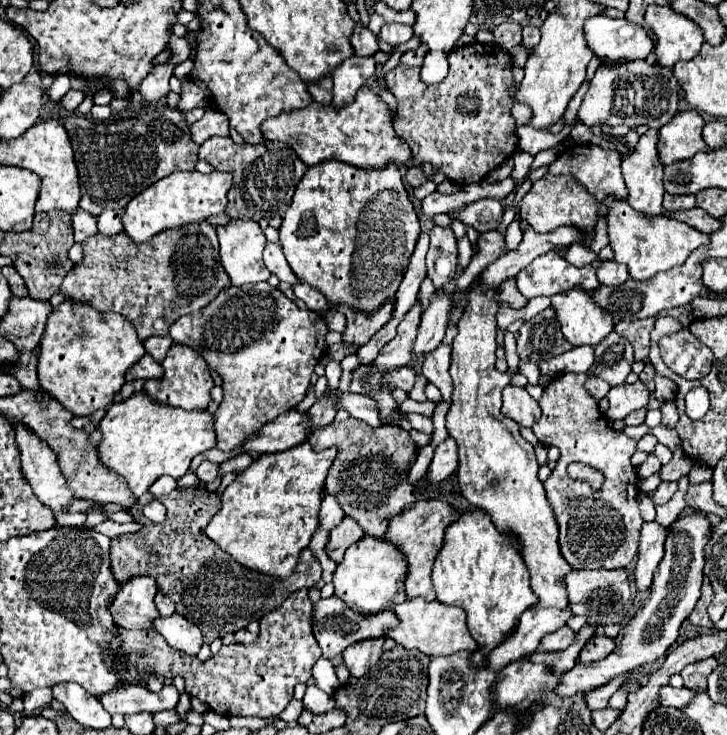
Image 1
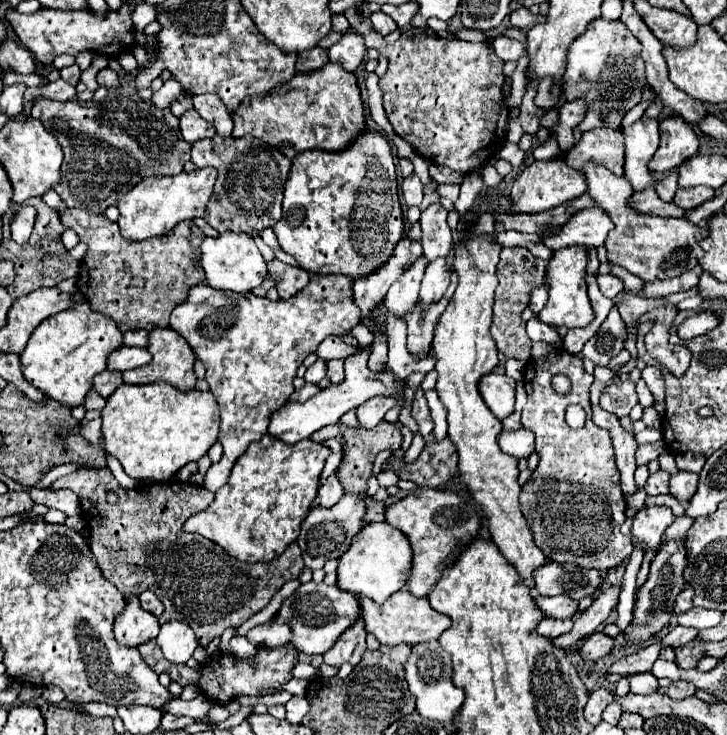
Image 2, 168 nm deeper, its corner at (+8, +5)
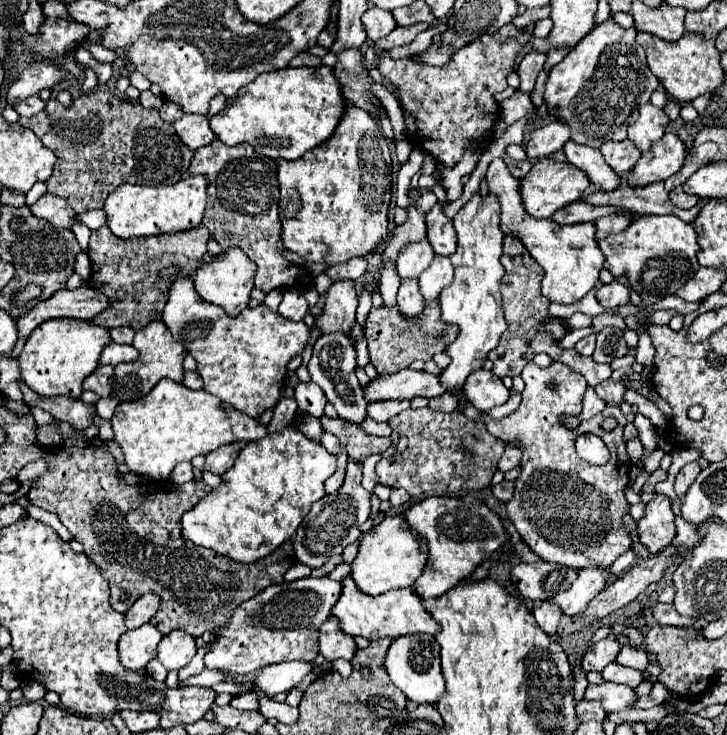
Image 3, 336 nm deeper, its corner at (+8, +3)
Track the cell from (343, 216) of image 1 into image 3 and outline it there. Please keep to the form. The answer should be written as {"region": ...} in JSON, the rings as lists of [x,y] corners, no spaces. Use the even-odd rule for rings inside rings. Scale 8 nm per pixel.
{"region":[[[352,104],[346,106],[346,114],[342,116],[336,132],[332,134],[332,138],[328,138],[324,144],[308,150],[302,158],[298,160],[278,160],[278,182],[280,182],[280,222],[282,222],[282,244],[284,248],[288,248],[290,252],[296,252],[300,258],[304,258],[306,262],[318,262],[318,264],[326,264],[326,266],[334,266],[340,262],[348,262],[350,258],[364,258],[366,254],[374,252],[376,248],[380,248],[384,244],[384,240],[390,236],[390,228],[388,228],[388,208],[390,208],[390,198],[392,198],[392,160],[390,160],[390,148],[388,142],[380,130],[380,126],[374,122],[374,118],[362,110],[356,108]]]}

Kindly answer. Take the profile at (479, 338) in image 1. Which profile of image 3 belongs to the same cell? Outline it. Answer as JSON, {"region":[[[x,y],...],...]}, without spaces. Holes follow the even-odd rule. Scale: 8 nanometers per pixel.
{"region":[[[494,196],[474,198],[460,208],[454,216],[454,228],[458,234],[456,252],[450,256],[454,266],[454,282],[442,290],[440,306],[442,320],[446,324],[456,324],[460,328],[456,340],[446,346],[446,354],[452,358],[440,374],[440,384],[458,398],[458,410],[466,406],[462,386],[470,372],[480,370],[488,358],[488,352],[498,346],[502,332],[506,330],[504,310],[500,302],[500,280],[504,276],[504,266],[500,264],[502,256],[502,230],[500,230],[500,204]]]}

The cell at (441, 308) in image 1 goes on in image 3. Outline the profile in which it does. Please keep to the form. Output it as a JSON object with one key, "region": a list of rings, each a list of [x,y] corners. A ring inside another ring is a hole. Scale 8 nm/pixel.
{"region":[[[434,256],[432,264],[418,278],[420,294],[424,296],[426,302],[438,300],[442,288],[450,286],[450,280],[452,280],[452,264],[450,264],[450,260],[446,256]]]}

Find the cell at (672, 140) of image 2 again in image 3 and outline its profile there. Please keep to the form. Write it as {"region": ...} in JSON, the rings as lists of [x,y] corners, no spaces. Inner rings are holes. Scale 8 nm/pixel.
{"region":[[[666,132],[662,140],[654,142],[648,154],[642,154],[636,162],[634,170],[628,176],[628,182],[632,186],[648,186],[652,182],[666,180],[668,176],[676,174],[686,160],[686,146],[684,142],[672,134]]]}

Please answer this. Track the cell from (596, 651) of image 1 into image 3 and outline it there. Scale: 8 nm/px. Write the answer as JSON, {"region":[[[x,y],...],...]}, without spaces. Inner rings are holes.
{"region":[[[612,638],[600,640],[598,644],[594,644],[594,646],[584,654],[584,658],[582,658],[582,668],[584,668],[586,672],[590,672],[590,670],[600,672],[604,666],[608,666],[610,662],[616,660],[618,652],[620,652],[620,642],[618,642],[616,638],[614,638],[614,640],[612,640]]]}

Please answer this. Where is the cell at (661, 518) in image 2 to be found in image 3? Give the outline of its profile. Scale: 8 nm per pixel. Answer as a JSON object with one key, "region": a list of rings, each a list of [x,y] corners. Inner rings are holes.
{"region":[[[656,494],[652,502],[646,504],[646,512],[638,522],[638,534],[644,546],[650,548],[650,552],[658,552],[662,548],[660,540],[672,542],[676,536],[674,526],[674,514],[670,508],[670,500],[664,494]]]}

